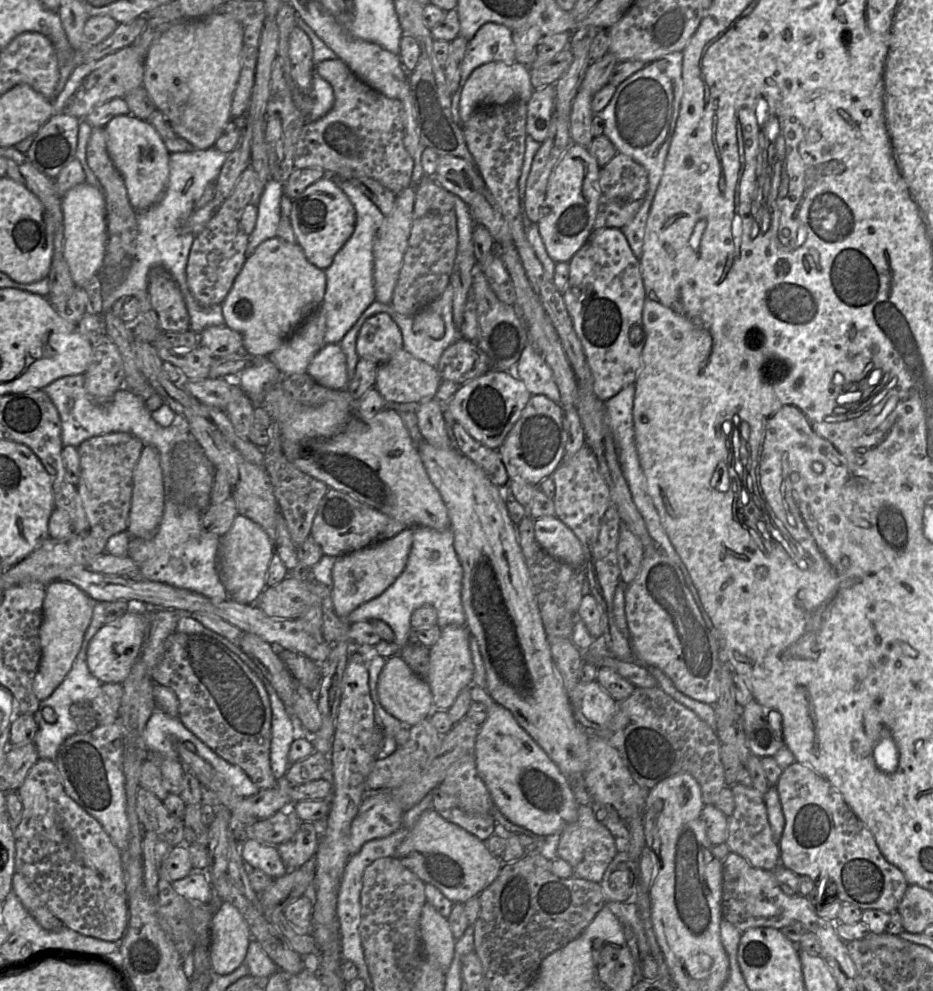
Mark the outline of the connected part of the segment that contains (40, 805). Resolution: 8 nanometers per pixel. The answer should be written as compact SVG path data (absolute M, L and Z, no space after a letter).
M39 758L17 792L23 810L19 824L14 827L16 872L25 878L39 899L67 928L101 940L120 941L128 922L120 850L101 824L67 795L56 761Z

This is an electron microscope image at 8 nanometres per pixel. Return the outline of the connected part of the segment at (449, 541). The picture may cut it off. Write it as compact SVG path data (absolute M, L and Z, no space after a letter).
M417 526L414 530L413 543L407 564L398 576L382 594L360 605L347 617L349 624L359 621L377 619L385 622L395 635L394 642L380 640L375 646L354 646L358 656L364 656L368 664L368 684L370 696L374 705L374 716L377 726L385 736L379 757L392 754L398 747L395 733L404 726L398 719L389 714L381 705L377 682L386 660L397 655L399 650L409 642L413 634L410 620L412 613L424 606L430 605L437 611L437 626L441 629L449 624L466 625L465 612L461 600L463 568L454 549L454 535L451 527L435 530L425 526Z

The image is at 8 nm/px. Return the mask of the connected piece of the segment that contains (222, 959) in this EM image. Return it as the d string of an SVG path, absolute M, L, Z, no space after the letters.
M224 902L212 918L210 962L214 973L228 975L244 962L252 935L239 910Z

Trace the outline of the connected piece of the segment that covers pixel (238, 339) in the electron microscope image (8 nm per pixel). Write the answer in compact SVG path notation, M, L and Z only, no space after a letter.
M226 325L205 328L198 335L198 342L214 358L222 358L246 351L242 336Z

